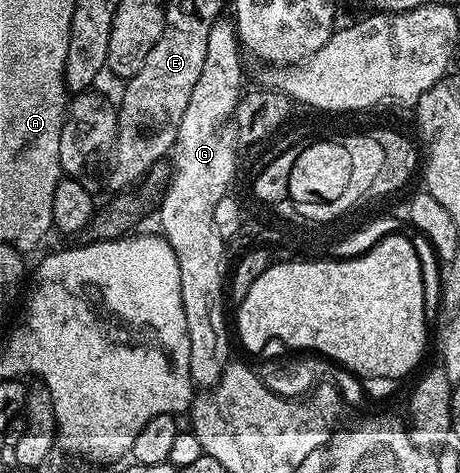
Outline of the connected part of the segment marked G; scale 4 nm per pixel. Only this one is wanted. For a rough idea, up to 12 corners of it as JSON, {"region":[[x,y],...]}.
{"region":[[216,19],[170,156],[160,226],[180,264],[189,378],[230,365],[216,206],[240,163],[224,136],[241,39]]}

